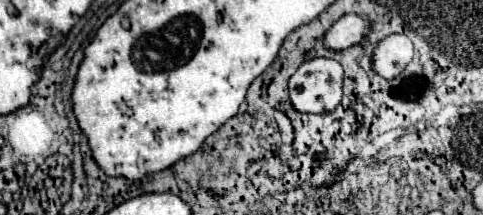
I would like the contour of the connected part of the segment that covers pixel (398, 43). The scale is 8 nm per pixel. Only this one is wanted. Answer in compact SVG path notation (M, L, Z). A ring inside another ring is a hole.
M390 35L386 37L374 51L373 69L378 73L384 73L386 79L396 77L402 67L412 59L412 43L406 35Z

